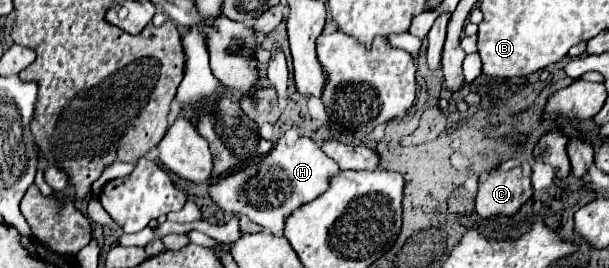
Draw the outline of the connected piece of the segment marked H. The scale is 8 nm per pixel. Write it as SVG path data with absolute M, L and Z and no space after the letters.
M281 137L263 161L209 185L209 195L223 211L247 215L253 223L259 223L267 231L281 235L291 213L323 195L329 189L329 181L339 173L339 165L325 155L313 139L301 137L293 147L289 147Z

